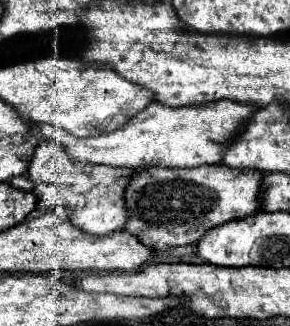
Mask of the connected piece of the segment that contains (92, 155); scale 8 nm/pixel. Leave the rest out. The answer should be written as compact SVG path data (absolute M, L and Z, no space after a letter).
M230 99L214 101L202 107L178 107L170 109L152 101L138 115L134 115L122 127L96 135L76 137L54 125L32 125L30 133L38 135L38 141L60 141L74 161L86 161L108 167L198 167L220 161L226 143L242 129L252 117L254 107L248 103L236 103Z

